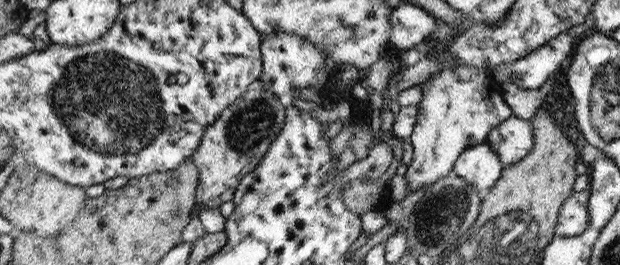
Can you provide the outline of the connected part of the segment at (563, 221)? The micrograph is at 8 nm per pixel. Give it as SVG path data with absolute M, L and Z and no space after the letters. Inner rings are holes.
M588 188L580 192L574 190L564 201L559 212L558 224L556 224L556 234L558 236L578 236L589 226L587 207L589 196Z

